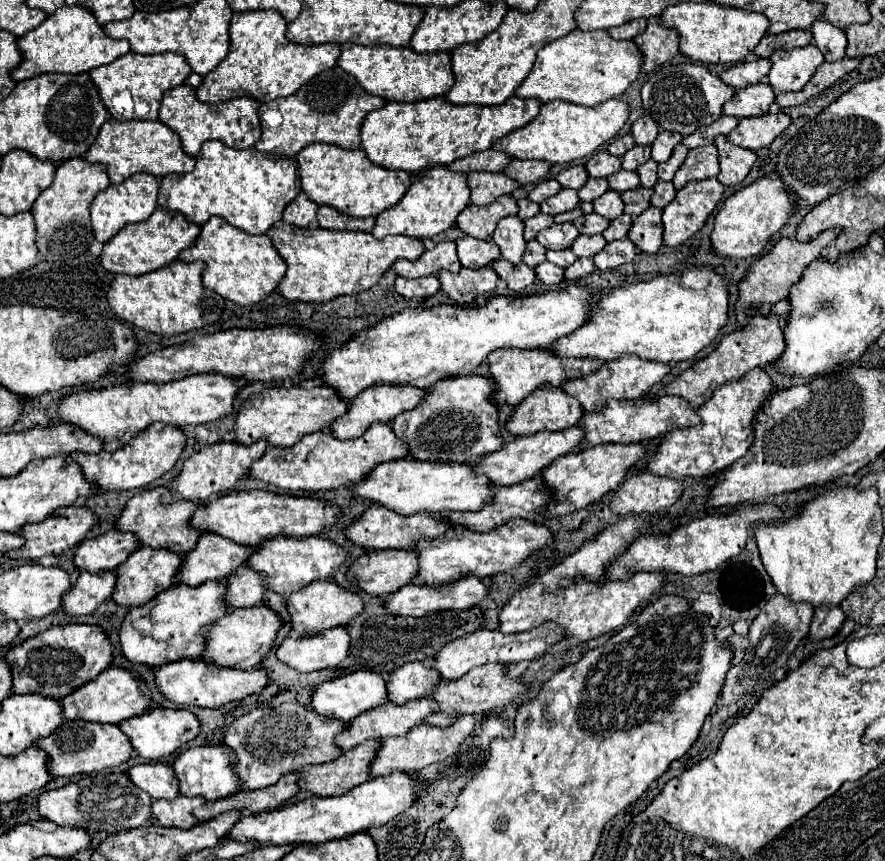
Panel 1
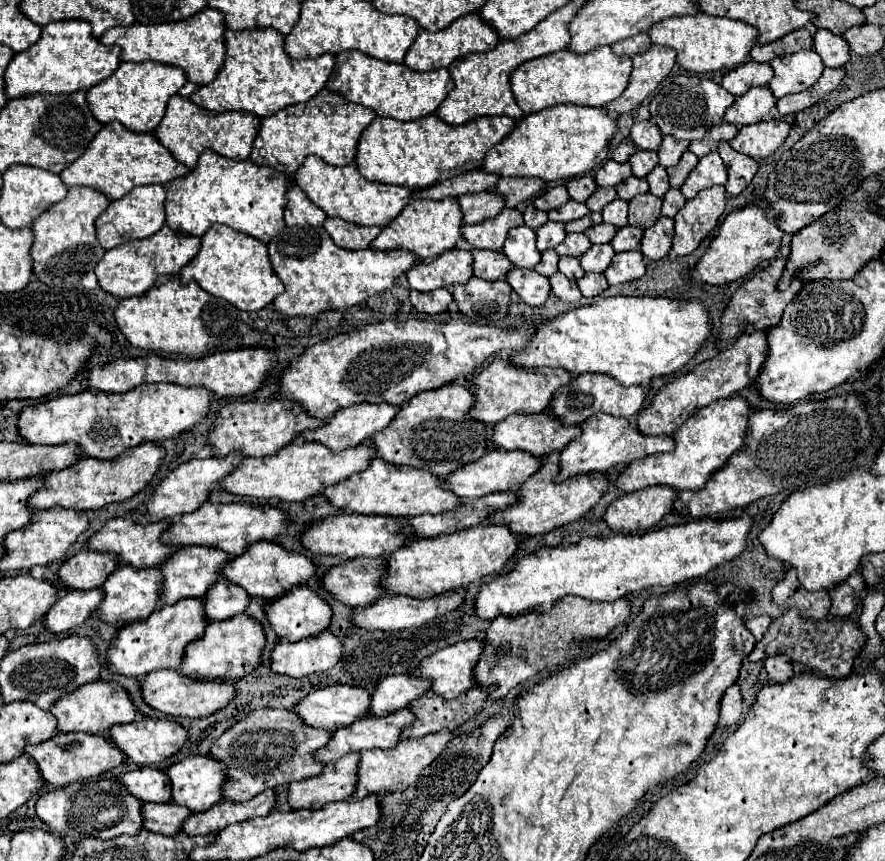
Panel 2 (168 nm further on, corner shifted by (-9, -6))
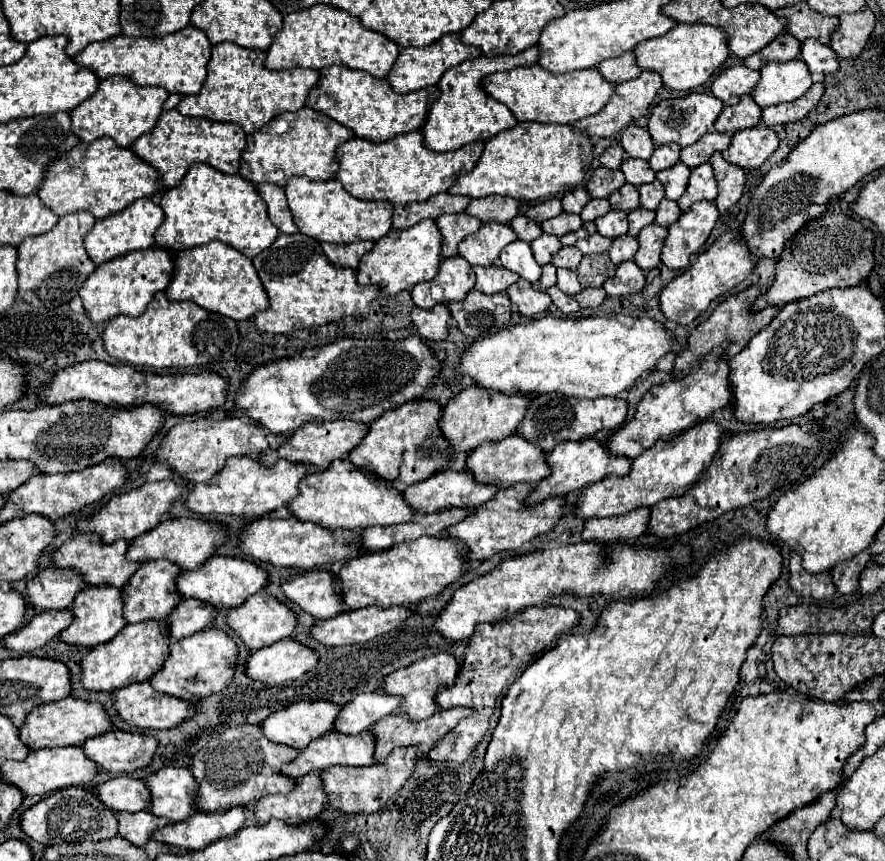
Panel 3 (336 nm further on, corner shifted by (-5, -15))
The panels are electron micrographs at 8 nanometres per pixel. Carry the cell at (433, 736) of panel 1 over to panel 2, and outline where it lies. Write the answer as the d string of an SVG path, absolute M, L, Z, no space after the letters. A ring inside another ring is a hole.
M436 732L436 734L426 734L422 738L404 738L390 750L362 750L360 756L360 768L358 768L358 784L356 784L356 796L366 798L370 794L388 794L396 790L408 788L412 782L416 782L422 774L424 768L428 768L442 752L448 742L458 736L458 732Z

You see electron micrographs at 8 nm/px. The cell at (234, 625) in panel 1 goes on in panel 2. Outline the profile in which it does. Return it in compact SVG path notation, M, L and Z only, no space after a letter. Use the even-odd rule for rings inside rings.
M240 614L236 618L228 618L224 622L212 622L208 624L202 638L192 642L186 648L184 662L182 662L182 674L188 678L200 678L200 680L240 680L242 676L248 676L256 666L262 662L262 650L266 646L266 634L262 624L248 616Z

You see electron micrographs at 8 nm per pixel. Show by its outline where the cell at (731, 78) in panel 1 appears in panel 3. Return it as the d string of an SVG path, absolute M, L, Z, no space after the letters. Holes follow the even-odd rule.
M744 63L732 65L718 73L718 77L712 83L712 95L722 99L726 105L736 105L742 95L752 93L758 81L758 71L748 69Z

